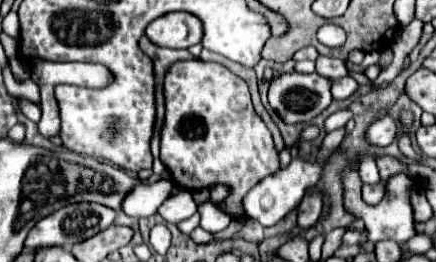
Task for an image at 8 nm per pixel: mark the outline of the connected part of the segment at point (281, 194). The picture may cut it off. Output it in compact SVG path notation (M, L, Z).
M345 126L327 134L322 142L315 163L301 166L300 157L292 158L287 168L283 168L281 172L275 172L275 176L267 176L259 184L255 184L255 188L251 188L251 192L243 198L243 208L245 208L247 216L253 218L253 220L257 220L257 222L261 222L263 226L273 226L285 214L289 214L301 202L301 198L305 194L305 188L315 186L319 182L319 174L322 174L323 167L327 162L326 160L330 159L333 152L335 152L342 142L345 134Z

